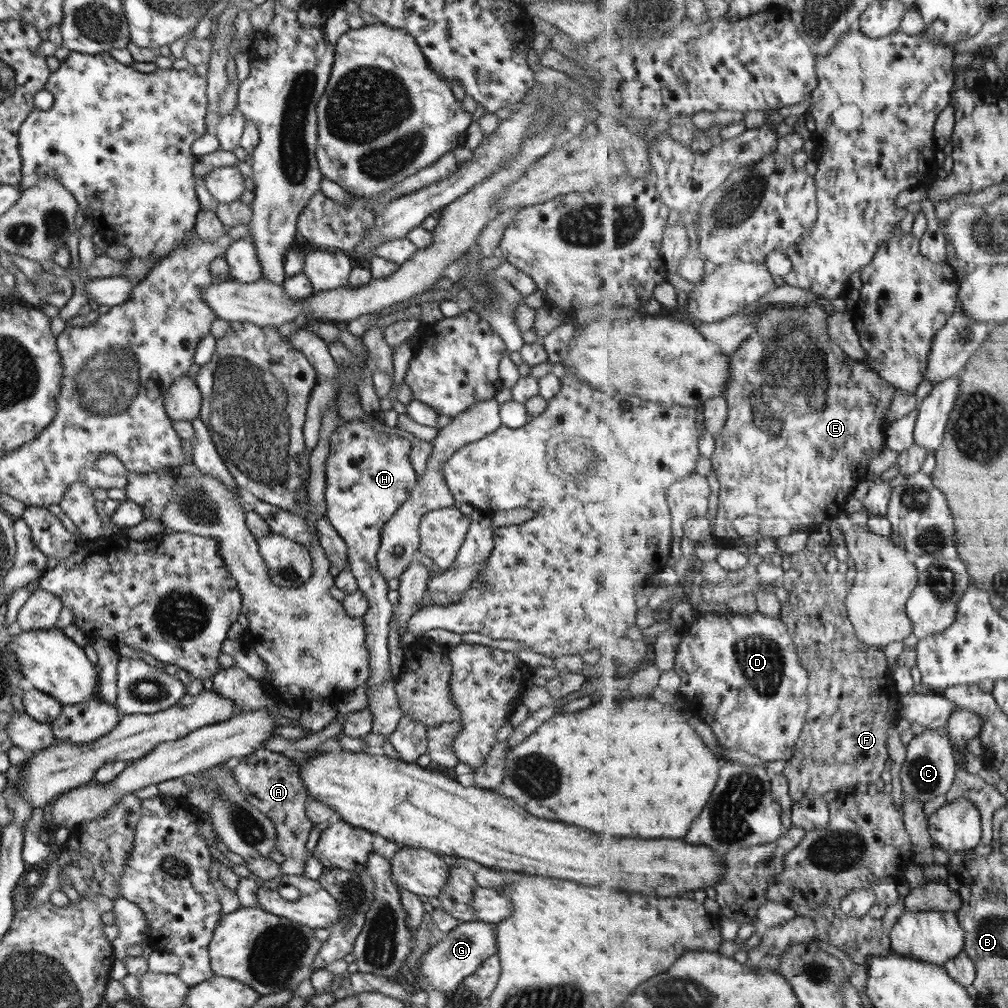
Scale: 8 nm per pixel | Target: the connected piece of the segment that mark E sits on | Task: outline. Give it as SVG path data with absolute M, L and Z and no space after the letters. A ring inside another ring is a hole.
M807 304L800 309L774 309L766 310L760 314L758 329L743 342L742 347L732 355L732 367L725 398L728 399L728 419L721 435L716 437L716 450L713 454L712 466L720 485L719 504L713 528L717 529L715 538L733 538L737 530L734 520L747 515L759 515L759 534L763 538L779 538L793 532L805 531L809 534L818 524L825 524L825 520L832 520L845 513L847 500L855 492L857 484L867 478L867 468L873 458L879 456L886 448L888 426L885 425L885 414L891 408L895 398L894 384L885 380L871 366L861 366L853 357L850 357L838 344L831 340L828 333L829 312L823 310L819 304Z

